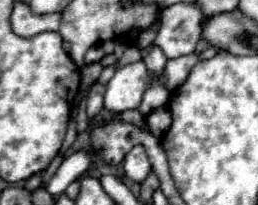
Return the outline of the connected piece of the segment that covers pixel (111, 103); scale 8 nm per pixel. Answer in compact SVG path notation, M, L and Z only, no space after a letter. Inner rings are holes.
M144 61L130 63L122 69L116 69L114 77L106 85L104 107L112 113L122 113L126 109L136 109L142 101L144 91L148 89L152 77Z

